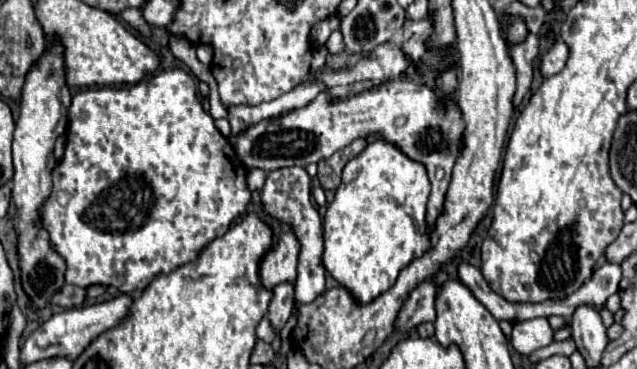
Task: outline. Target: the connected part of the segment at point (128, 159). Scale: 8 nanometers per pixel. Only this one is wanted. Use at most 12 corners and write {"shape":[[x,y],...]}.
{"shape":[[181,68],[69,108],[67,284],[145,290],[245,212]]}

